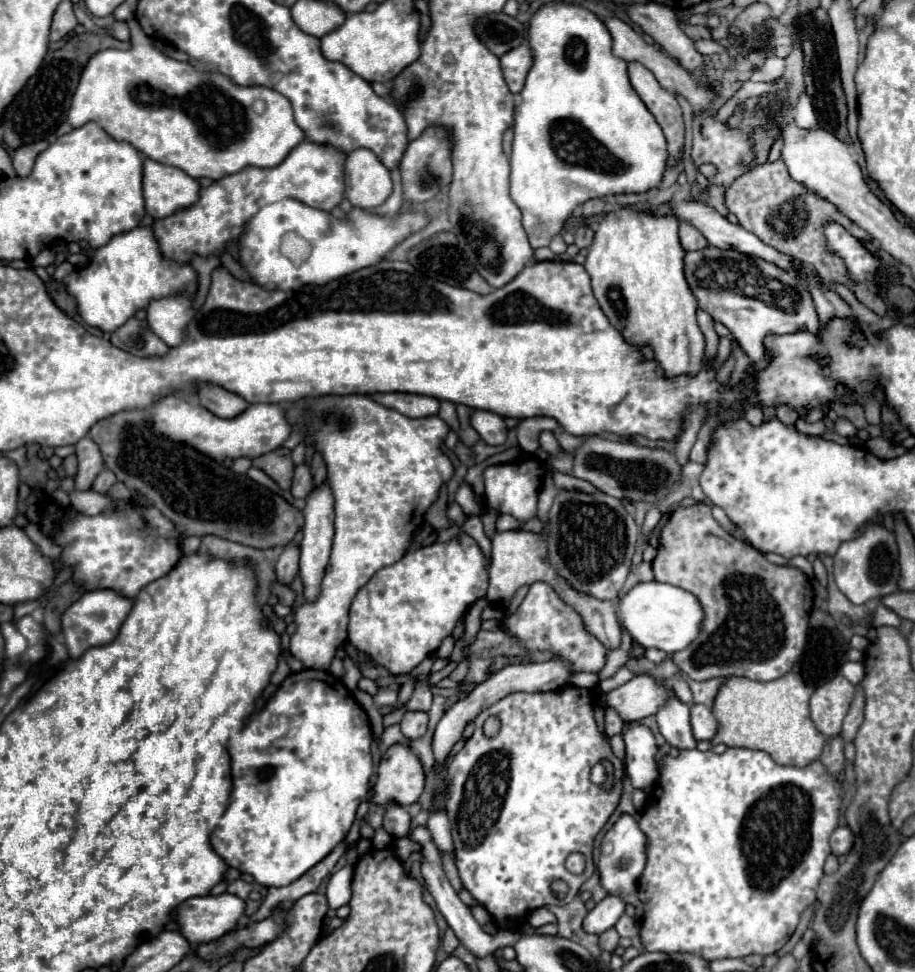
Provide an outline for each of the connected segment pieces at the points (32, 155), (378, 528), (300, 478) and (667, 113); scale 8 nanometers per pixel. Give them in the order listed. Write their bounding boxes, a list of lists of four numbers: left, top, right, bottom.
[[12,140,48,178],[284,396,454,670],[292,464,312,498],[628,62,684,166]]

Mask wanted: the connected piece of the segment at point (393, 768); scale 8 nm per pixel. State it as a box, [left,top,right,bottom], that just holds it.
[372,744,424,806]

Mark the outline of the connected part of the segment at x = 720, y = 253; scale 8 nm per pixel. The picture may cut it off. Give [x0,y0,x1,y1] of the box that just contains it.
[684,246,820,366]

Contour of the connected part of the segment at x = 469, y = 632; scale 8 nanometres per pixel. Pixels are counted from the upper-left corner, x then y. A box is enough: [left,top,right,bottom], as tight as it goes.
[464,603,489,646]

